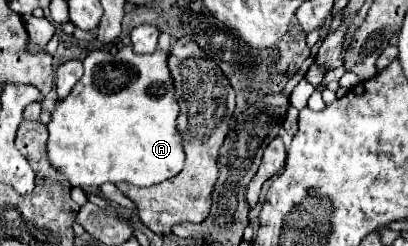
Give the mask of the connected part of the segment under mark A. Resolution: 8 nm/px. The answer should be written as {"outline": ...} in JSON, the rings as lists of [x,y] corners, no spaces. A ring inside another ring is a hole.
{"outline":[[[124,46],[116,54],[106,52],[106,50],[92,50],[86,56],[82,78],[76,82],[76,86],[72,88],[72,92],[66,98],[58,100],[56,110],[52,112],[52,118],[50,118],[50,124],[48,124],[48,132],[50,132],[48,158],[50,158],[50,164],[54,166],[54,170],[58,170],[58,174],[66,176],[72,186],[76,186],[76,188],[98,188],[104,182],[112,182],[112,184],[128,182],[128,184],[134,184],[134,186],[154,186],[154,184],[160,184],[160,182],[164,182],[164,180],[168,180],[172,176],[176,176],[182,170],[182,166],[184,166],[184,150],[182,150],[182,138],[180,138],[180,134],[176,130],[178,102],[174,98],[174,84],[172,84],[172,76],[168,72],[168,66],[166,66],[166,58],[168,58],[168,52],[162,52],[162,50],[156,50],[154,54],[138,56],[138,54],[132,52],[132,46]]]}

